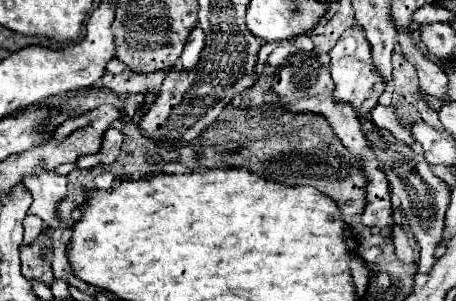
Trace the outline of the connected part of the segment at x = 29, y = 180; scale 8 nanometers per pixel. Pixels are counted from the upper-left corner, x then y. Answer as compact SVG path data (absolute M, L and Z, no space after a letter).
M36 172L34 176L26 176L24 186L30 190L34 198L28 214L36 214L44 220L46 226L58 228L58 206L66 196L68 178L58 176L56 172Z

